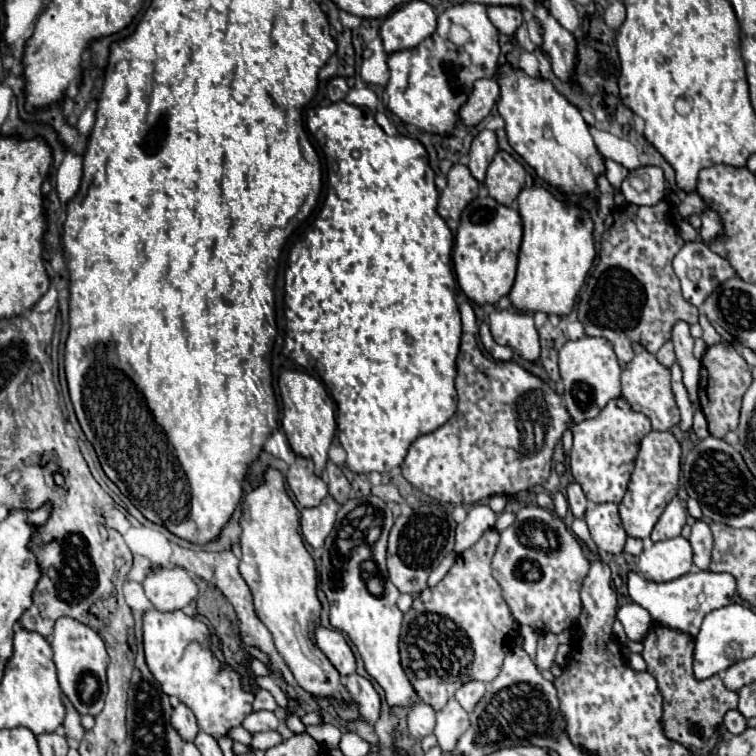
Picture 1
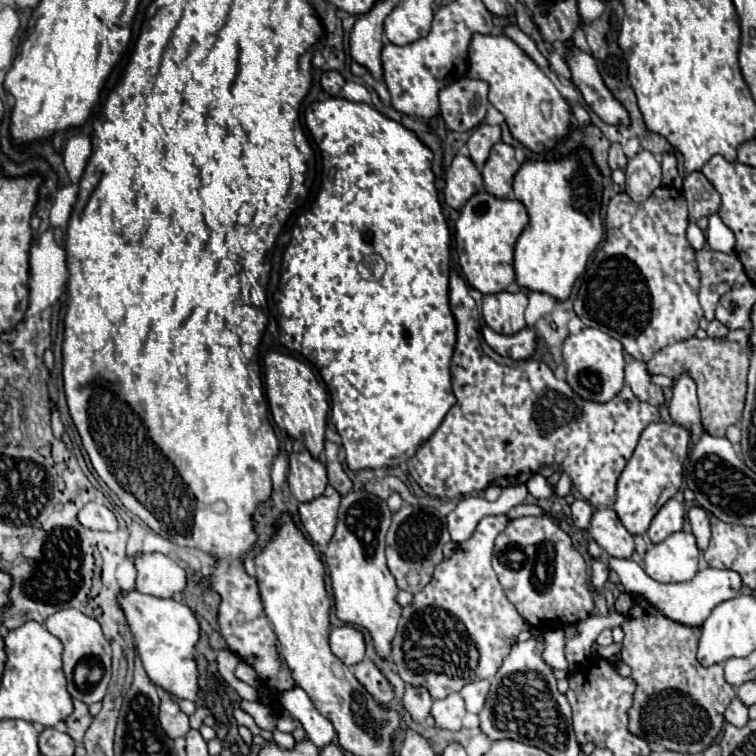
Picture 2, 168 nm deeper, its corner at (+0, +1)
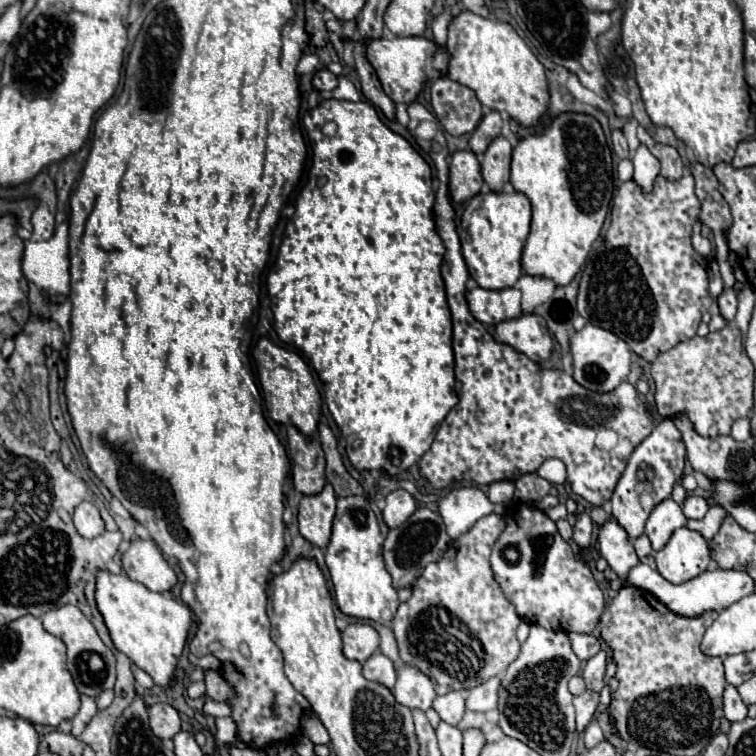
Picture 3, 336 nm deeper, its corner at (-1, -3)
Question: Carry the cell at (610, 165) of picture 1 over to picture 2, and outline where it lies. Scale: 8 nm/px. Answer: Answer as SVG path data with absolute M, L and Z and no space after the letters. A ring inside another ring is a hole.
M612 144L610 146L610 158L608 158L608 162L610 162L610 168L612 170L616 170L616 168L624 168L626 166L626 154L624 154L624 150L622 150L622 144Z

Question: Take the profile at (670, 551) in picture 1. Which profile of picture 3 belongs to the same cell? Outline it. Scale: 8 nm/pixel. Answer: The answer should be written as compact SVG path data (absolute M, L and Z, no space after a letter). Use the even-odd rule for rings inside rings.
M679 528L669 542L655 552L655 562L657 572L665 580L671 584L683 584L707 570L711 562L709 544L699 532Z

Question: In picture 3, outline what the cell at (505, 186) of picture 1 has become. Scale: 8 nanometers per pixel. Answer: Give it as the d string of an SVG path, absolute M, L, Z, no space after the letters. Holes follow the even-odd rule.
M503 136L495 138L495 142L491 142L491 146L485 150L481 172L483 172L483 180L493 192L501 192L503 186L509 182L511 154L513 148Z

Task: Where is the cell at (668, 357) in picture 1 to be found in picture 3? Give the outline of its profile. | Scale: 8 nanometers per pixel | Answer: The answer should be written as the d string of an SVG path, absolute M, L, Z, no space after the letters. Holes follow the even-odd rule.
M735 322L707 338L691 338L659 354L651 364L657 412L665 418L685 410L701 436L717 438L731 432L731 424L745 418L753 406L753 364L743 348Z

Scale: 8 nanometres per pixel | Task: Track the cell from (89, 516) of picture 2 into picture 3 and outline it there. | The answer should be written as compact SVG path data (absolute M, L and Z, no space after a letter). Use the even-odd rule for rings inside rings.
M93 502L79 504L73 514L73 522L75 522L77 532L85 538L95 538L105 532L105 520L101 518L101 514Z

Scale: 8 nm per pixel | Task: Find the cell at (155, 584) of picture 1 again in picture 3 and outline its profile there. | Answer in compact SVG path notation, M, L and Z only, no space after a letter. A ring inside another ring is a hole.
M151 540L131 542L129 550L123 554L123 570L131 580L141 582L147 590L153 590L153 592L169 592L177 584L177 574L173 572L173 568L163 558L161 550Z

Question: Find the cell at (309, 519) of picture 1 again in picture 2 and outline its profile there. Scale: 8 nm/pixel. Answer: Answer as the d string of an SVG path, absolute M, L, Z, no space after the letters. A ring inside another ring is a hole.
M326 486L322 496L298 506L302 526L316 544L326 546L330 542L336 526L338 506L340 506L340 494L332 486Z

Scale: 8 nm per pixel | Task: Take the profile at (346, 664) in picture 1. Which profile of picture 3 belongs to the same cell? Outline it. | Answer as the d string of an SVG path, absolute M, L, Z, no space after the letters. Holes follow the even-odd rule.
M355 622L349 624L343 632L343 654L349 660L357 660L357 662L365 662L377 648L379 648L379 634L373 626L363 624L363 622Z

